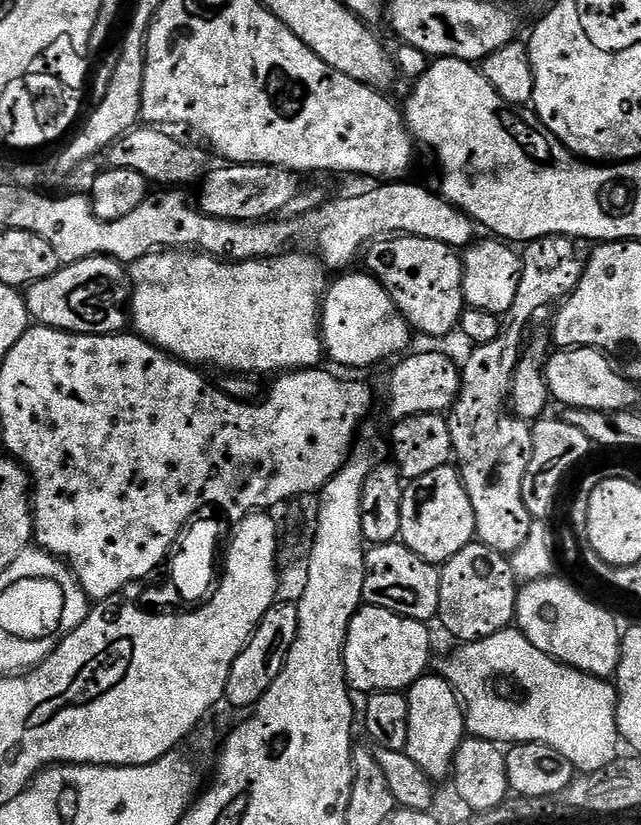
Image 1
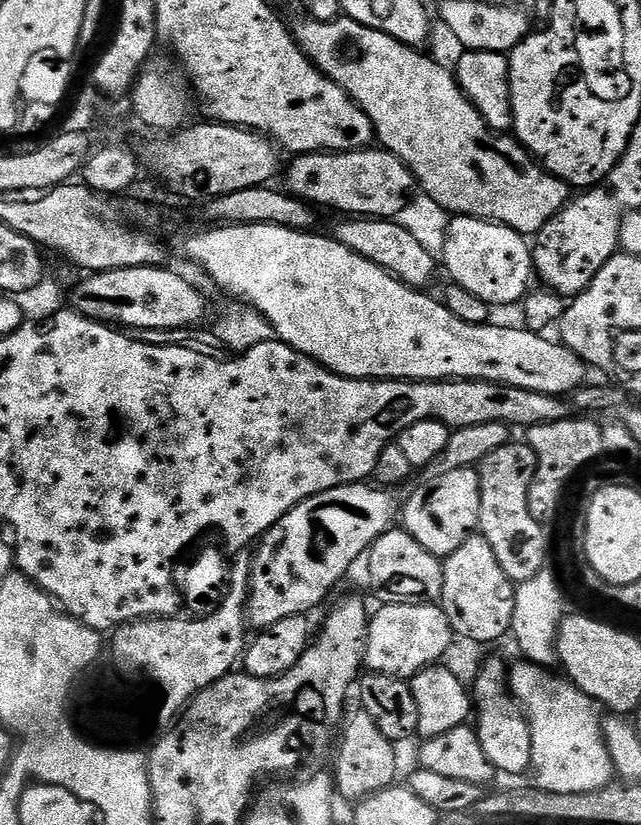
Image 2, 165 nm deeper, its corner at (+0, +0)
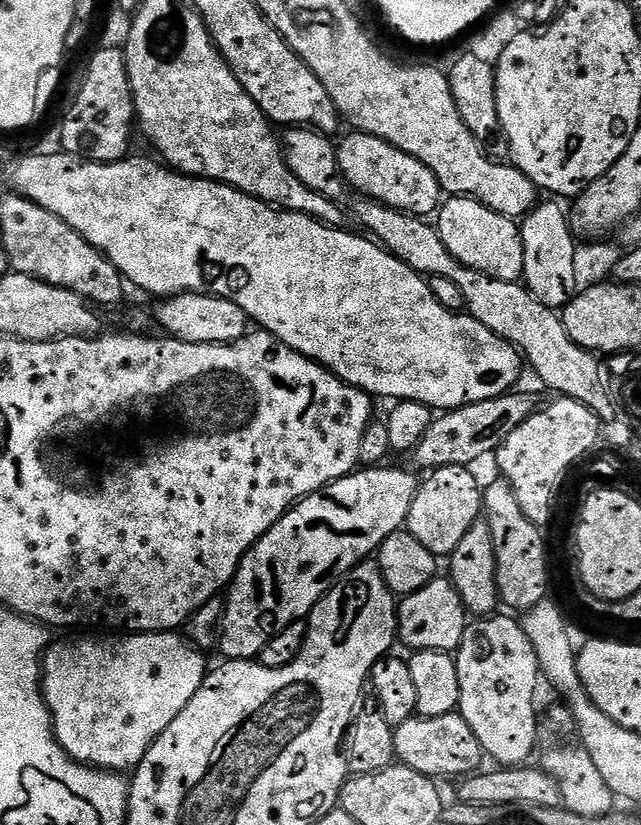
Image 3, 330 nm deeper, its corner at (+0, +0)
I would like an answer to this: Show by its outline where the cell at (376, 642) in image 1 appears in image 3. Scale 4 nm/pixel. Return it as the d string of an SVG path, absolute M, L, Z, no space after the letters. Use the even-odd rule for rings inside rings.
M433 578L422 590L411 592L403 597L398 604L400 627L398 640L405 644L408 650L417 652L447 652L455 653L468 631L469 613L466 611L458 590L452 585L451 579Z

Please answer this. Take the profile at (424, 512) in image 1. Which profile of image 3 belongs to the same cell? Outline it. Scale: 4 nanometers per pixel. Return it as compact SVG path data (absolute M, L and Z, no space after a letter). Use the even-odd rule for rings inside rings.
M446 465L431 473L428 481L421 483L416 490L414 506L410 506L410 514L406 525L426 550L430 550L438 558L451 557L453 550L466 538L466 534L482 516L482 484L476 481L471 467L462 465Z

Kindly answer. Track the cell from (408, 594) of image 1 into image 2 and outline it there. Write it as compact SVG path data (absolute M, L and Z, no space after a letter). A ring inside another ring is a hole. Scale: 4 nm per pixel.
M383 532L368 549L367 560L368 584L380 604L434 604L439 601L444 577L441 557L427 552L409 532Z

